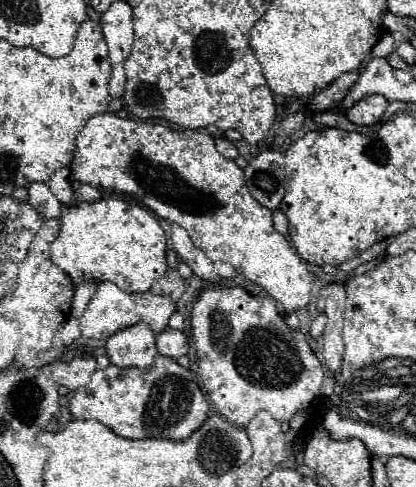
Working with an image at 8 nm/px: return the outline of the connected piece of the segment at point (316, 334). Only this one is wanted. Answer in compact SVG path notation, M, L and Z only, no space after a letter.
M318 314L312 322L310 322L310 336L312 338L320 338L322 332L324 332L324 326L326 326L326 316L324 314Z

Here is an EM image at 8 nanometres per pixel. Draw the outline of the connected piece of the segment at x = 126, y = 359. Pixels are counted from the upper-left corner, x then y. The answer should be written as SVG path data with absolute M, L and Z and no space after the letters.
M138 322L120 332L114 332L108 338L106 348L112 364L120 368L148 368L156 358L156 336L146 322Z

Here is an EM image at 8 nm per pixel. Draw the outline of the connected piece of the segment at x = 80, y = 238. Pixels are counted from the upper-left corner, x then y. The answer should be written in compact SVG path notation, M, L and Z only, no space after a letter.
M117 196L100 198L96 202L84 202L84 204L78 204L78 206L62 206L60 234L54 240L54 244L52 244L52 260L54 260L54 264L58 268L62 268L64 272L68 272L76 284L78 282L106 282L108 280L108 282L114 282L118 288L122 288L126 292L146 292L146 290L150 290L150 286L156 280L160 280L166 274L166 232L162 230L162 226L158 224L158 218L150 210L146 210L145 207L137 202L128 201Z

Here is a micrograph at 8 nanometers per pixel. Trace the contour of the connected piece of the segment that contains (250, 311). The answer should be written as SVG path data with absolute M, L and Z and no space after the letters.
M240 286L208 288L200 294L200 300L192 310L192 340L200 364L202 388L214 402L216 412L232 424L246 426L260 410L270 412L280 422L288 422L296 412L306 412L322 386L318 384L320 360L310 348L306 336L300 330L286 326L272 298L252 296Z

